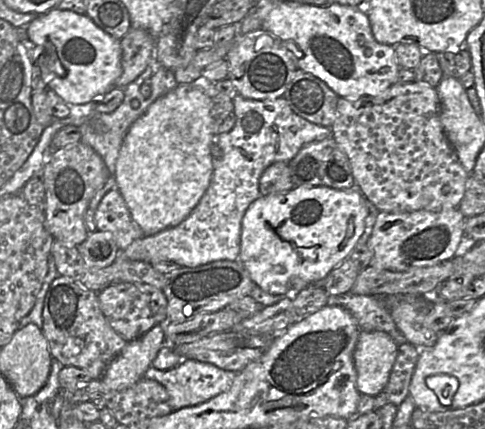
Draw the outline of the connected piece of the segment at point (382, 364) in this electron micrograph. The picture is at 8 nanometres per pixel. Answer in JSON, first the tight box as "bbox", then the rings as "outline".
{"bbox":[353,331,399,396],"outline":[[[383,331],[360,332],[353,353],[360,394],[377,396],[389,382],[399,346]]]}

